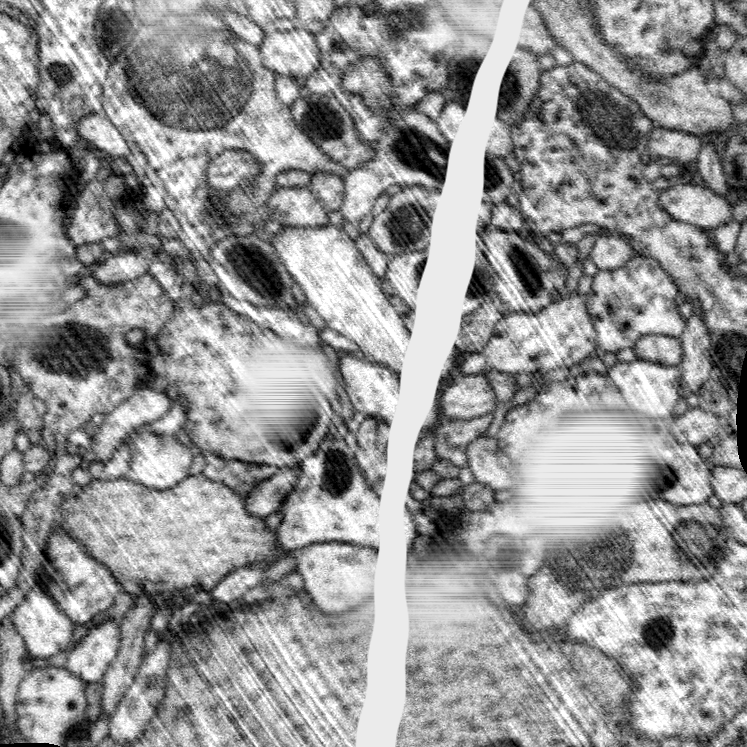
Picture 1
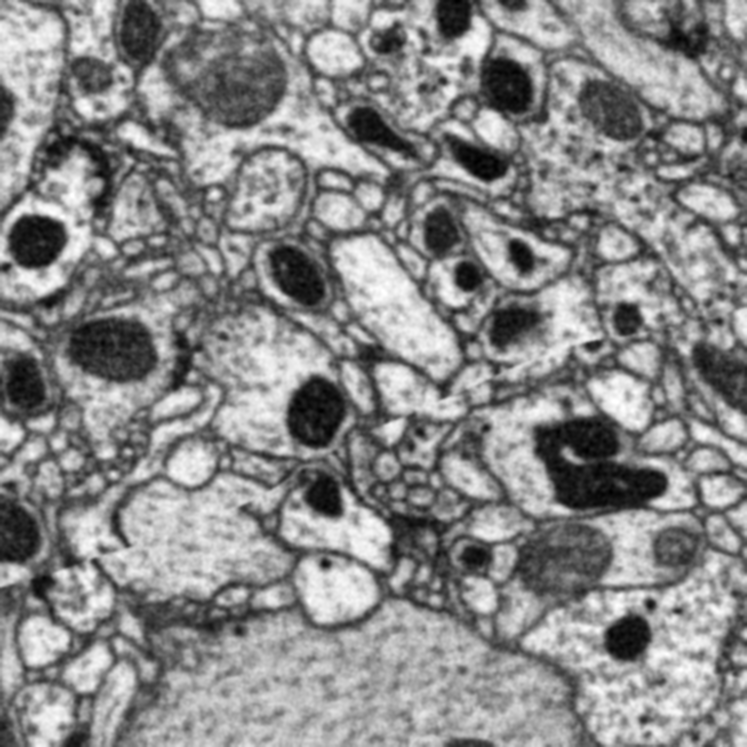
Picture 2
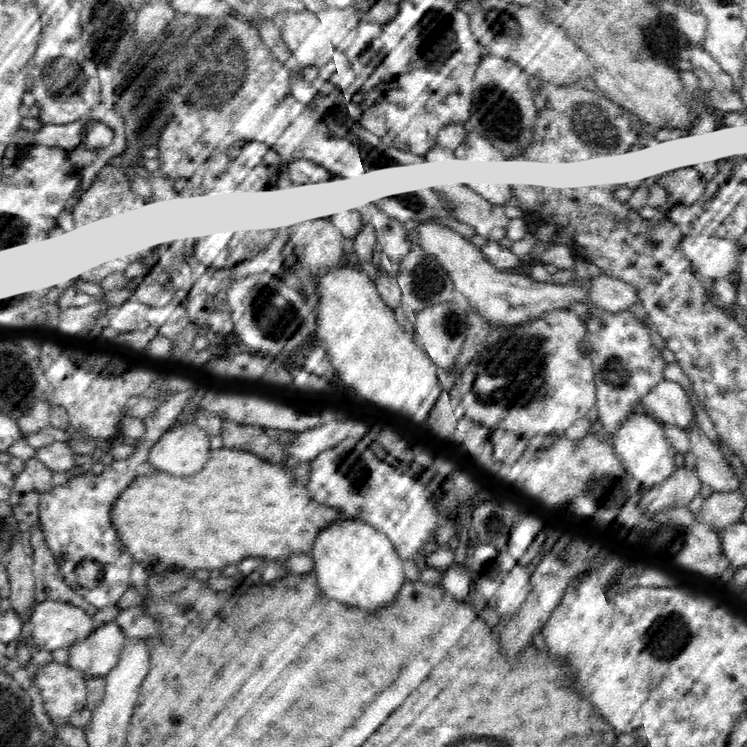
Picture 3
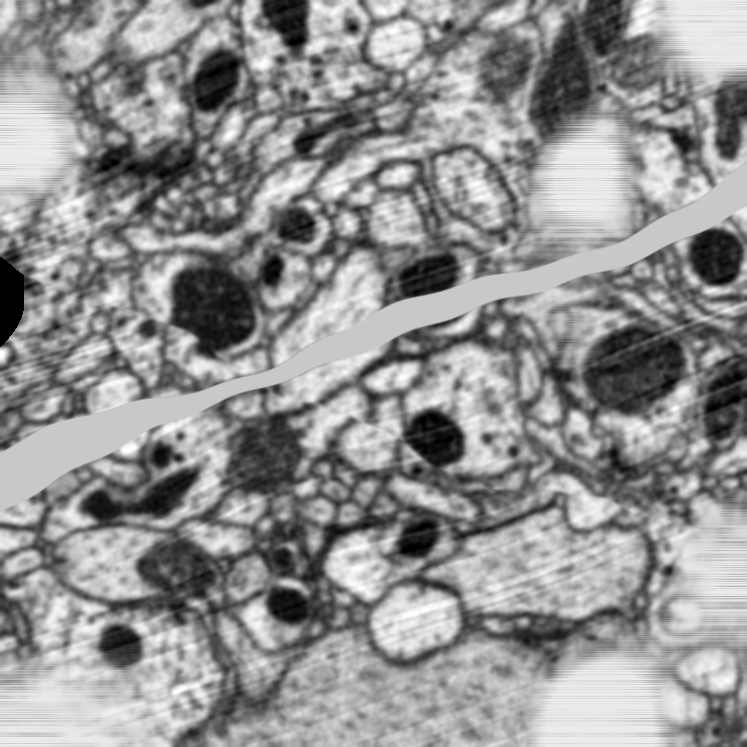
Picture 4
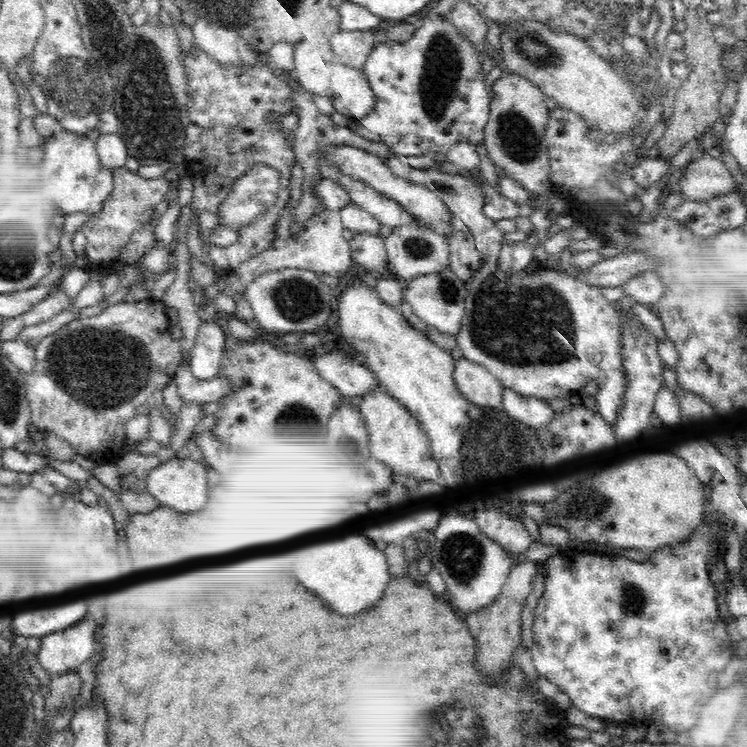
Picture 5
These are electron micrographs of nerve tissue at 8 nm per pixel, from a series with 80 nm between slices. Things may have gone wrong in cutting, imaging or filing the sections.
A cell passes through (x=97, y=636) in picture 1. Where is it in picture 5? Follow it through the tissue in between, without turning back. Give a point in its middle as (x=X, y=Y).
(x=62, y=653)

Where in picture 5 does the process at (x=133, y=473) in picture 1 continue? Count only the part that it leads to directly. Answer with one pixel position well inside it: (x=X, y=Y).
(x=182, y=485)

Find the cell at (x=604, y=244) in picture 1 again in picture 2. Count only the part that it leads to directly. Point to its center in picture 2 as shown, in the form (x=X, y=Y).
(x=614, y=245)

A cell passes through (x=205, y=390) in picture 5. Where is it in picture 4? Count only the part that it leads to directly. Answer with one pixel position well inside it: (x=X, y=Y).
(x=548, y=409)

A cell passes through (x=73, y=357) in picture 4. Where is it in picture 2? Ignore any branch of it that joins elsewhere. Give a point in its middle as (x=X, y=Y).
(x=643, y=358)

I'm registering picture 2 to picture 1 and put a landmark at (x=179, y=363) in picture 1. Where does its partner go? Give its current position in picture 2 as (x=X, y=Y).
(x=210, y=358)

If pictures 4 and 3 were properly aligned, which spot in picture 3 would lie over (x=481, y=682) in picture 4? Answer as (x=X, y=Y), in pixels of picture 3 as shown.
(x=291, y=634)

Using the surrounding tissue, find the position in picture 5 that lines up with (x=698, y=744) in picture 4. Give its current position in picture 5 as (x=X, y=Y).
(x=59, y=684)

